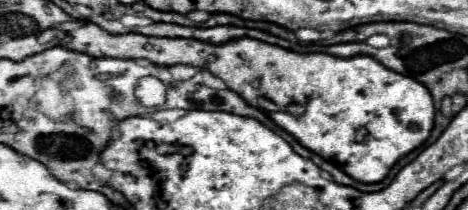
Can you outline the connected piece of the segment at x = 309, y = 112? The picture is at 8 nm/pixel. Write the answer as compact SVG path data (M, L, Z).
M84 22L78 26L78 52L84 52L94 58L146 58L158 66L176 66L190 64L198 68L206 68L214 76L222 78L230 90L240 94L248 104L258 106L260 98L274 102L276 106L298 104L304 110L298 112L296 122L298 128L288 130L298 132L296 140L308 150L316 152L322 158L330 158L334 164L344 166L346 174L358 182L380 182L386 178L390 168L408 152L418 148L434 126L434 104L430 92L416 80L402 76L398 72L388 70L378 60L370 56L354 56L354 58L336 58L328 54L296 54L284 50L280 46L272 46L254 38L236 38L224 44L210 44L202 40L184 40L184 38L150 38L142 34L110 34L98 24Z

